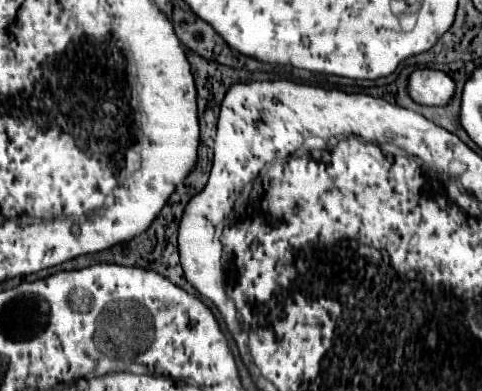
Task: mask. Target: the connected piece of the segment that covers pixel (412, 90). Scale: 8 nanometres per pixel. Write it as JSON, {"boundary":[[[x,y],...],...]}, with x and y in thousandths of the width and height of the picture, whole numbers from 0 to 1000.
{"boundary":[[[869,174],[849,189],[849,246],[878,271],[927,271],[944,246],[944,205],[915,179]]]}

